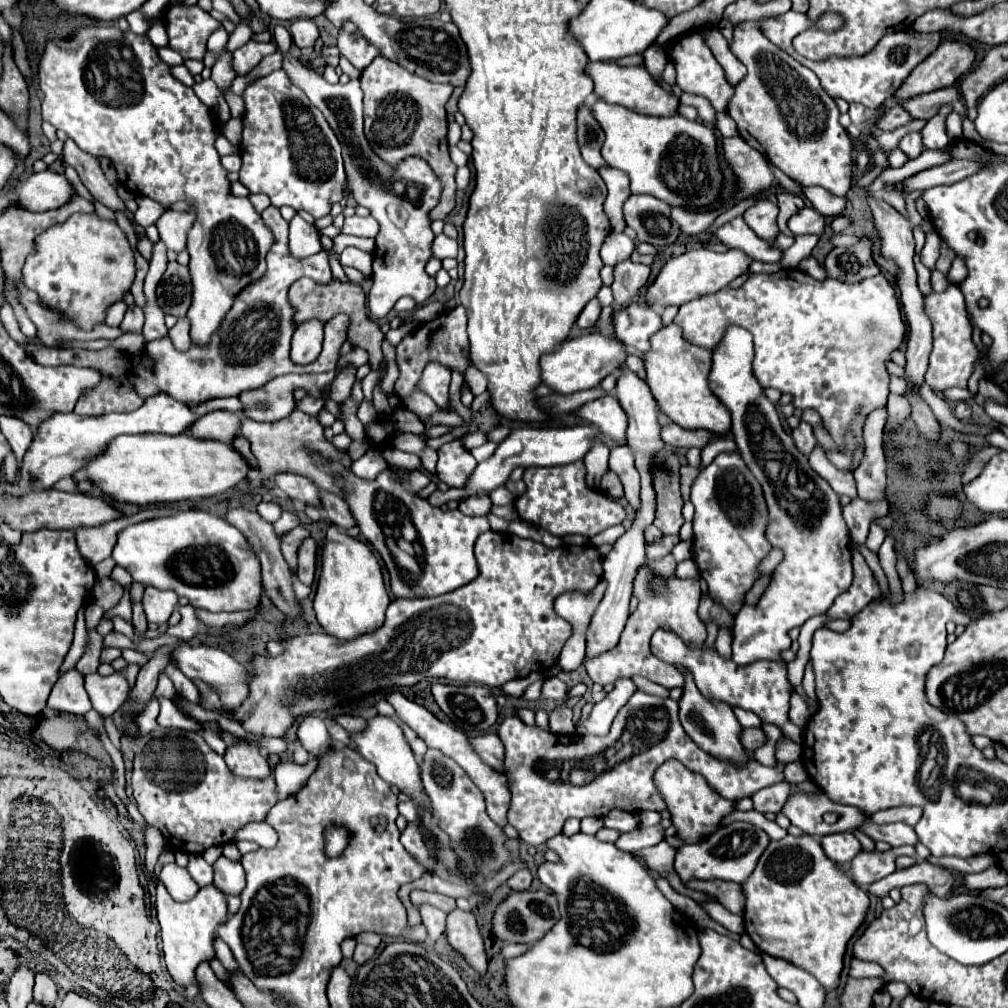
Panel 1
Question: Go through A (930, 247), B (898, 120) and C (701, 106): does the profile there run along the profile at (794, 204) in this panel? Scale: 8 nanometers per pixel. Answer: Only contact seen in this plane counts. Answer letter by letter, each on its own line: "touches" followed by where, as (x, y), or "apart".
A: apart
B: apart
C: apart

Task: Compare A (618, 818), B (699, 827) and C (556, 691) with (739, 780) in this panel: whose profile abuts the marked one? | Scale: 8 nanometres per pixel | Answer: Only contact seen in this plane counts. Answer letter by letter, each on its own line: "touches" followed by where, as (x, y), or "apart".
A: touches (619, 808)
B: touches (689, 770)
C: apart

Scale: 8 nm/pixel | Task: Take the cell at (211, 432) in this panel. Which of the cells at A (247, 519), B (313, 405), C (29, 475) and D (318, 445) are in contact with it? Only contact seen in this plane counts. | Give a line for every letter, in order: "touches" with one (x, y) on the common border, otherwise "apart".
A: apart
B: apart
C: touches (191, 423)
D: touches (240, 422)

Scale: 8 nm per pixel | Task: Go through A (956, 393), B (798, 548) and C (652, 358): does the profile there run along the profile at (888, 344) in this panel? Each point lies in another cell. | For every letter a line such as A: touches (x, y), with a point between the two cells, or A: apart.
A: apart
B: touches (752, 347)
C: touches (690, 340)

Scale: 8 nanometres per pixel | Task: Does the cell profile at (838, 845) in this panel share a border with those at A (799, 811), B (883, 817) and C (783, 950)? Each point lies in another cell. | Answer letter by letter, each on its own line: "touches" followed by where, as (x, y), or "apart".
A: touches (835, 832)
B: apart
C: touches (829, 856)

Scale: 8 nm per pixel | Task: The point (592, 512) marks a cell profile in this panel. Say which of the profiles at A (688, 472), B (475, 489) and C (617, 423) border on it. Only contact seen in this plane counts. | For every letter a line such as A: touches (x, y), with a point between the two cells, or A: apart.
A: apart
B: touches (553, 465)
C: apart

